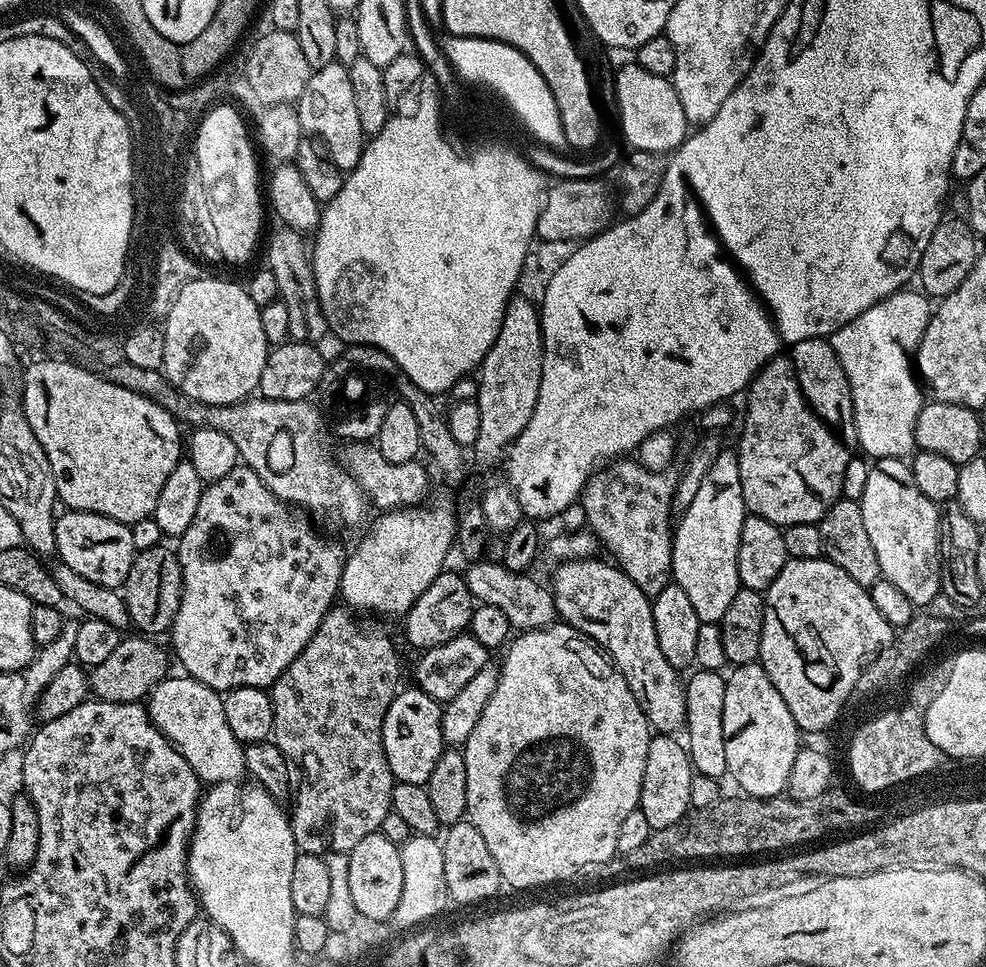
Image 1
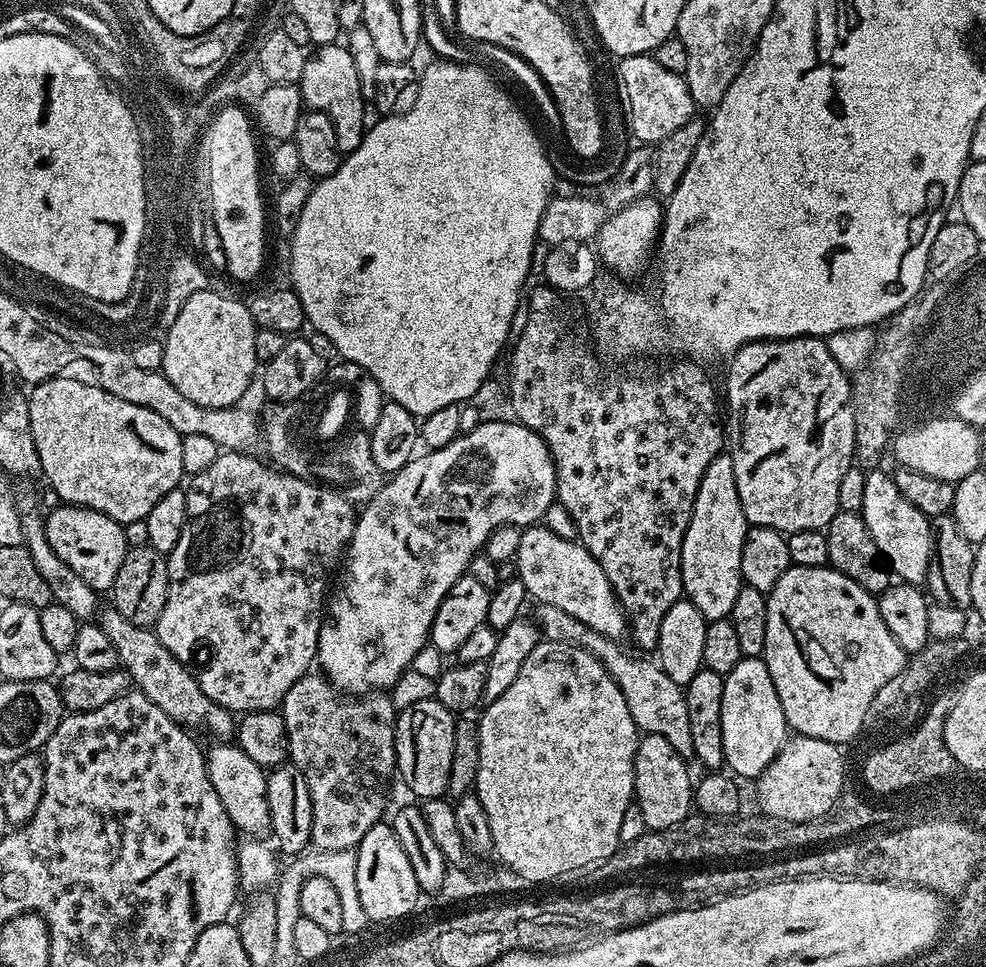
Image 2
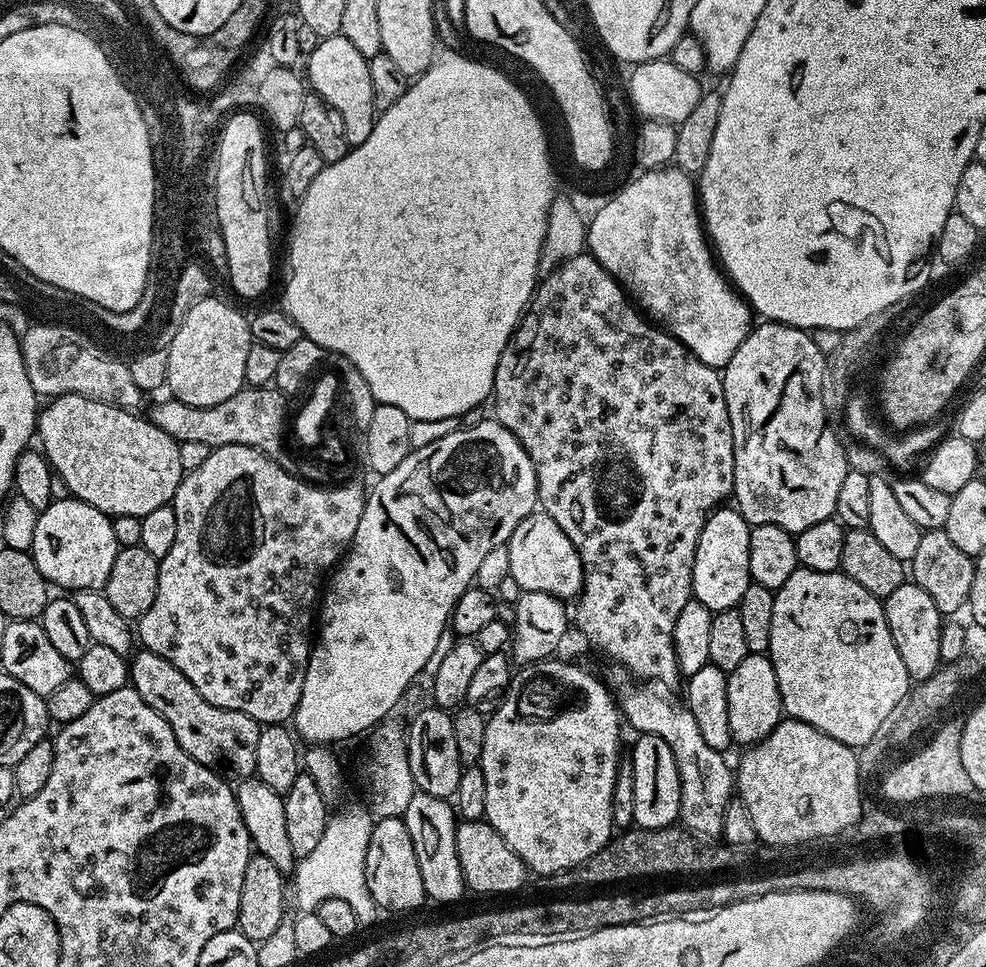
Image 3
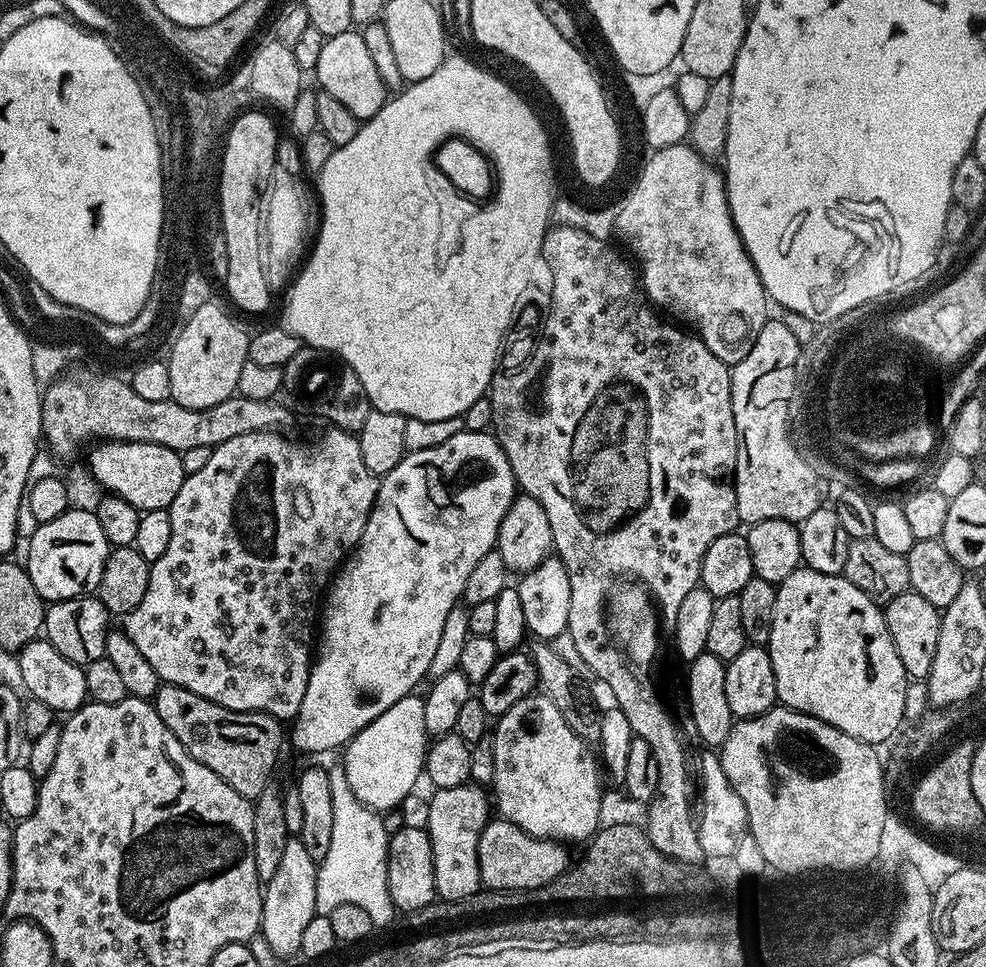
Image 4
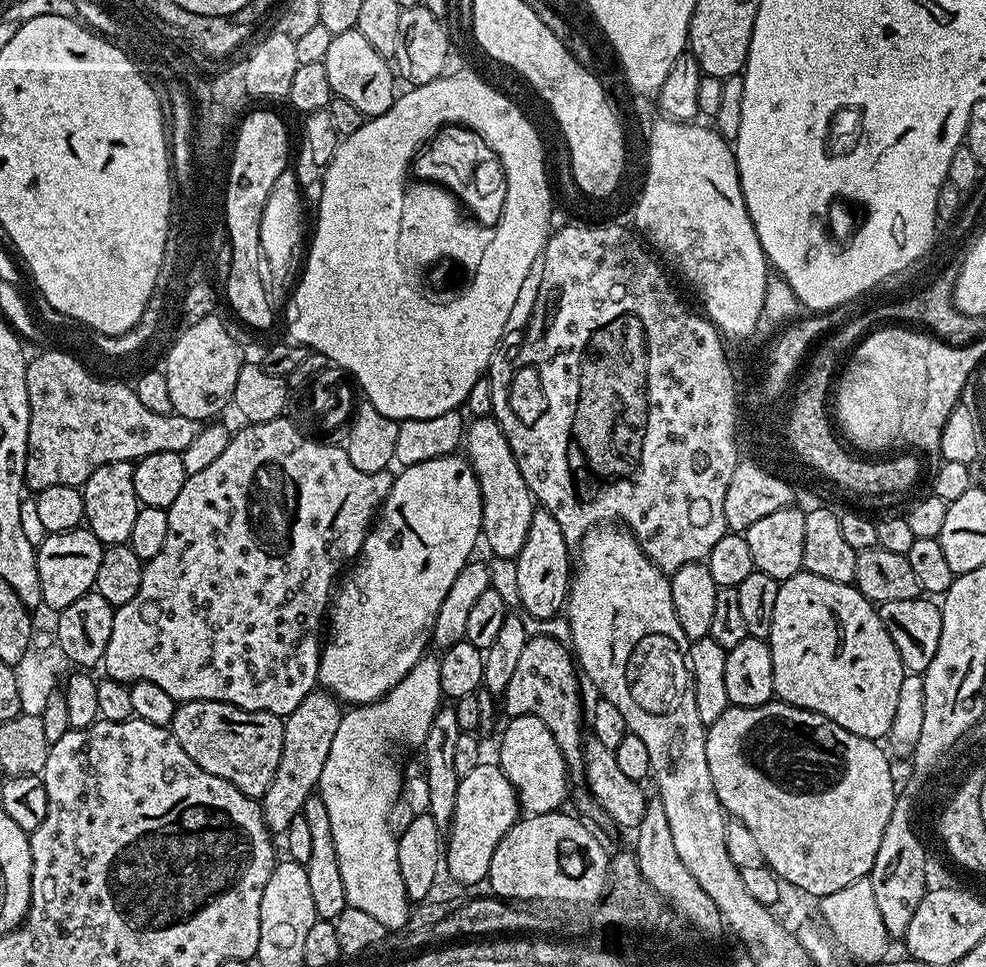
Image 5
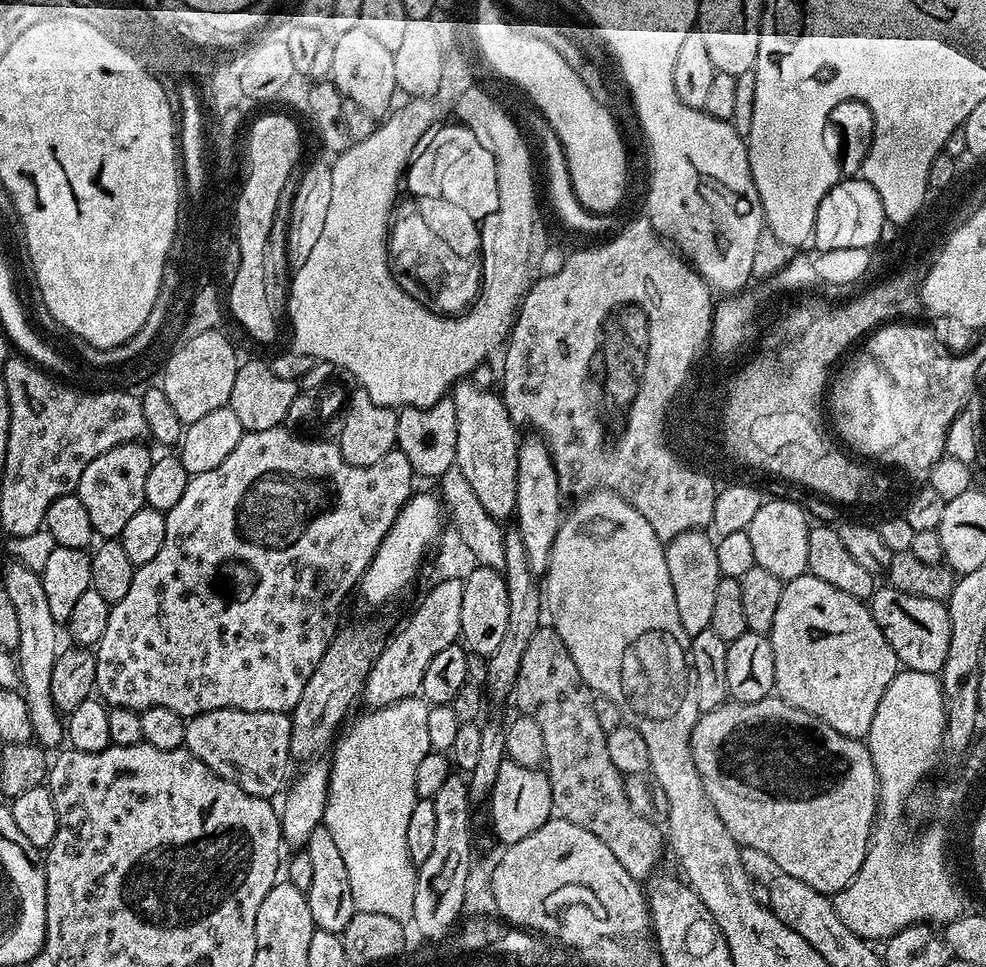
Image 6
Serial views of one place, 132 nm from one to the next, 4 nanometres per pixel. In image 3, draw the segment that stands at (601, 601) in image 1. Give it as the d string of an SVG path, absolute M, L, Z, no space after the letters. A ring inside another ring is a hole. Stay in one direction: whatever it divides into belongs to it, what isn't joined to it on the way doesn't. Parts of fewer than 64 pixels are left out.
M537 510L522 518L514 534L510 534L506 547L510 554L508 574L518 582L522 592L545 592L565 602L579 597L584 586L580 555L570 538L566 538L562 526L558 526L558 522L554 522L547 512Z

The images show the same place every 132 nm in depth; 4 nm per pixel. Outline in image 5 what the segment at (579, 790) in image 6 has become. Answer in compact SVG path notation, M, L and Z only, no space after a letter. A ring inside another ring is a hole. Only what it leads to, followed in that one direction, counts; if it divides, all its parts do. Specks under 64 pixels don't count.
M529 635L525 642L518 666L511 675L510 684L502 697L505 717L533 716L542 718L562 750L569 773L584 771L583 748L586 737L586 704L580 701L578 665L569 645L552 636ZM577 676L577 677L576 677ZM504 703L504 704L503 704Z

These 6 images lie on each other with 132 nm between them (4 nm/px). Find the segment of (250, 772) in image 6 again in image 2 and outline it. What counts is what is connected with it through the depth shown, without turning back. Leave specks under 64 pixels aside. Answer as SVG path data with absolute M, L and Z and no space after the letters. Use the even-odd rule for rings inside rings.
M111 606L99 609L98 623L102 630L106 630L110 642L114 642L114 650L118 650L119 667L128 673L131 683L138 691L146 698L150 698L150 702L154 702L158 710L162 710L162 714L166 714L176 724L187 726L189 729L205 724L216 738L228 738L233 735L233 713L218 706L210 698L206 698L206 694L192 677L191 670L182 662L178 662L178 658L174 658L174 654L170 654L166 646L162 646L162 642L156 637L152 628L134 626L134 622L122 618L122 614L118 614L118 610Z

